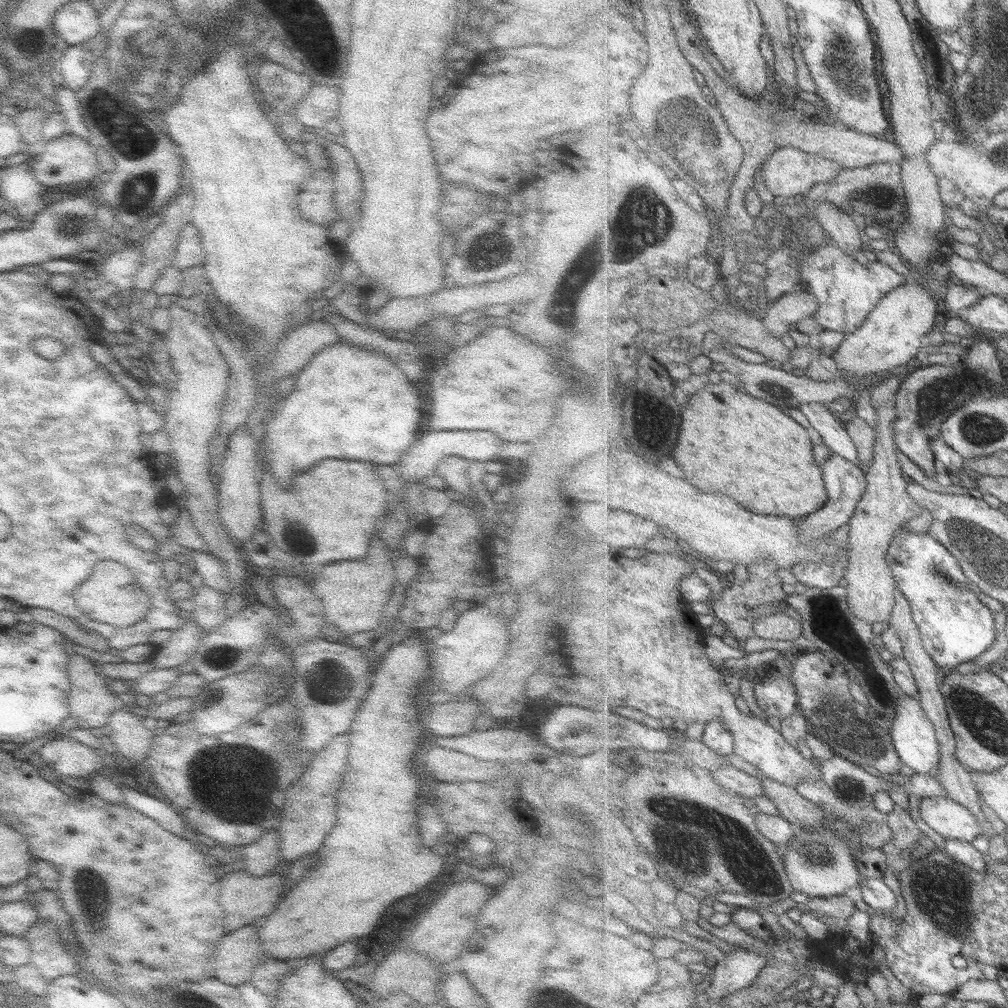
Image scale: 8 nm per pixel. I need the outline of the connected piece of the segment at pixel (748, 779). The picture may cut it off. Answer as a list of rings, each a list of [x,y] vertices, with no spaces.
[[[731,764],[720,767],[719,770],[712,770],[714,778],[730,790],[750,798],[758,798],[767,794],[763,782],[744,770],[734,768]]]

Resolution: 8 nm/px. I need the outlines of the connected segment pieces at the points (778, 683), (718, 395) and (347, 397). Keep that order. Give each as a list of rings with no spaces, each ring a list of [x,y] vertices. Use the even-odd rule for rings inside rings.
[[[778,670],[768,675],[767,679],[757,681],[755,697],[760,710],[769,717],[780,716],[786,720],[798,710],[796,684],[790,674],[782,675]]]
[[[722,381],[709,383],[683,407],[684,428],[676,448],[676,460],[688,480],[704,492],[724,492],[752,512],[788,518],[807,517],[829,502],[824,466],[818,464],[810,432],[779,406],[741,391],[738,385]]]
[[[340,340],[325,347],[298,374],[294,390],[290,396],[286,396],[282,410],[272,418],[268,432],[264,434],[264,454],[270,458],[274,476],[280,484],[290,484],[290,478],[296,472],[316,466],[314,462],[324,458],[344,456],[346,460],[366,460],[375,465],[395,466],[416,440],[416,430],[419,431],[418,422],[424,415],[420,408],[425,405],[420,402],[418,388],[406,378],[396,361],[374,350],[362,350],[348,341]]]

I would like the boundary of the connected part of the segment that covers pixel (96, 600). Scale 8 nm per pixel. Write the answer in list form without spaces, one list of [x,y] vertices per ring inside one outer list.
[[[102,560],[96,564],[92,576],[84,580],[76,592],[74,598],[82,610],[94,620],[120,626],[122,628],[133,625],[142,620],[151,607],[149,594],[137,582],[134,573],[120,562],[114,560]]]

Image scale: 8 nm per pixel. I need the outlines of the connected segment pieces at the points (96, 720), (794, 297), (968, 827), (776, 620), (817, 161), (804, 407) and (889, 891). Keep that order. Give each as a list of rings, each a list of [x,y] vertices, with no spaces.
[[[69,652],[69,680],[70,680],[70,714],[80,720],[82,729],[102,728],[109,724],[114,712],[127,706],[116,698],[116,693],[110,690],[109,679],[99,669],[98,662],[82,654]]]
[[[798,288],[784,296],[766,309],[767,329],[778,338],[790,332],[790,326],[798,320],[814,317],[820,308],[820,301],[810,291]]]
[[[946,796],[924,798],[920,808],[922,819],[946,840],[974,843],[983,835],[980,818],[957,800]]]
[[[774,612],[764,618],[758,618],[755,634],[766,640],[798,640],[804,634],[804,625],[786,613]]]
[[[784,147],[774,153],[764,165],[762,165],[763,176],[768,188],[779,198],[791,196],[808,195],[813,191],[817,184],[832,182],[839,178],[844,170],[843,164],[838,161],[830,160],[821,154],[809,153],[804,149]]]
[[[824,403],[802,404],[800,410],[807,416],[813,427],[821,434],[822,441],[831,448],[835,454],[839,454],[863,469],[858,447],[850,436],[847,425],[840,422],[836,413]]]
[[[863,878],[862,892],[865,902],[871,911],[890,911],[900,913],[904,902],[901,894],[897,893],[884,878]]]

